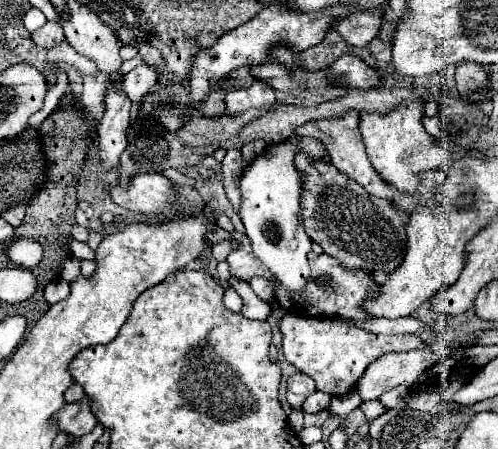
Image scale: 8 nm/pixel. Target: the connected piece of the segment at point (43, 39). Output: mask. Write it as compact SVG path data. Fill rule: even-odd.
M47 21L41 29L33 31L33 41L35 41L35 45L37 45L37 47L43 47L43 49L51 49L51 47L59 45L63 39L65 39L63 29L61 29L57 23L53 23L53 21Z

